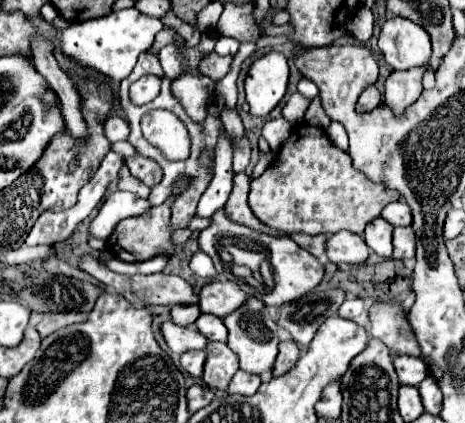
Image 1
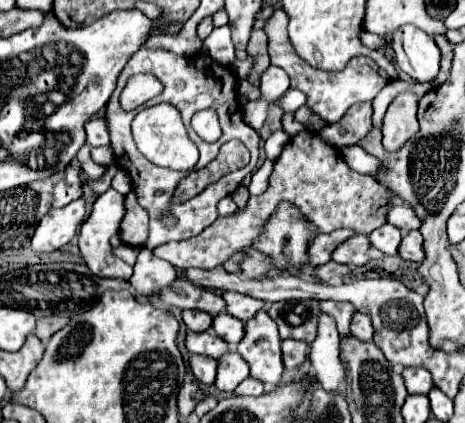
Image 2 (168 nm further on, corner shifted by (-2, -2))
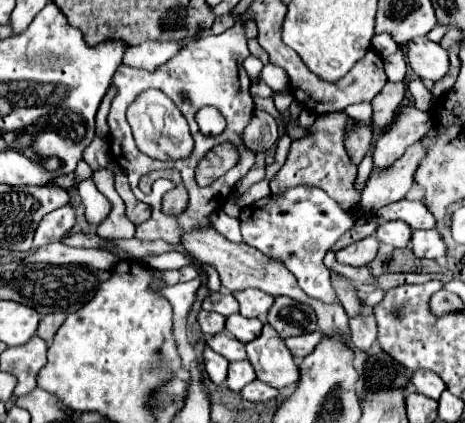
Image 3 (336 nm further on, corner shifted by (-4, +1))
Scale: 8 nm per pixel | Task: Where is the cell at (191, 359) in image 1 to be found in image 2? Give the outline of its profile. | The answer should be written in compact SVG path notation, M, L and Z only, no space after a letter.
M190 356L190 368L192 374L202 382L202 384L212 384L216 378L216 360L210 356Z

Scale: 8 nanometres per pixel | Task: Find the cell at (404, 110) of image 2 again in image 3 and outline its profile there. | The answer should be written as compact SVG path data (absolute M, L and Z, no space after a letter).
M402 107L390 131L384 133L374 145L374 153L372 153L374 171L388 169L394 161L398 161L404 155L408 145L422 139L432 125L434 121L428 113L416 107Z

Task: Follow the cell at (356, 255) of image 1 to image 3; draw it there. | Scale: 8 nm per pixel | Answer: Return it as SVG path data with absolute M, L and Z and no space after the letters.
M366 237L354 245L348 245L340 251L336 251L336 261L342 265L352 265L352 267L362 267L368 265L378 251L378 239L376 237Z

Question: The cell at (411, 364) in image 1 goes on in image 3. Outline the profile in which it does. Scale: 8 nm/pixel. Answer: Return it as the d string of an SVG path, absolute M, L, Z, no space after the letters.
M416 371L412 375L412 385L414 385L414 389L418 393L422 393L422 395L426 395L430 399L438 399L442 395L442 391L446 389L444 381L432 371Z

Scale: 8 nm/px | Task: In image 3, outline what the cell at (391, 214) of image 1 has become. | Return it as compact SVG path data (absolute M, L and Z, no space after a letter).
M400 199L396 203L390 203L386 207L382 207L376 217L380 221L392 221L392 219L400 219L404 223L408 223L412 229L434 229L436 227L436 219L430 213L430 209L422 203L422 201L408 201L408 199Z

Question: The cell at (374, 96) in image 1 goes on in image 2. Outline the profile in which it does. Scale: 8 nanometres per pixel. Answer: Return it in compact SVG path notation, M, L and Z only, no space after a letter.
M358 102L354 104L340 122L328 124L320 138L330 142L336 148L356 144L366 132L372 128L372 102Z

